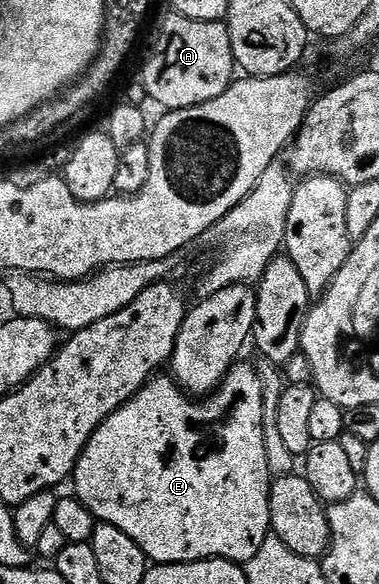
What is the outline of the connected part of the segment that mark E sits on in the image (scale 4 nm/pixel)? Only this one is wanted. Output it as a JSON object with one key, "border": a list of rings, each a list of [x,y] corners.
{"border":[[[245,360],[231,366],[224,376],[221,384],[213,394],[195,400],[184,393],[181,386],[173,377],[155,376],[149,382],[143,384],[140,392],[132,396],[119,410],[112,412],[112,416],[105,418],[92,432],[88,444],[82,450],[78,462],[74,465],[72,483],[73,493],[85,504],[88,512],[99,523],[107,522],[112,528],[120,528],[124,536],[136,540],[140,548],[145,552],[147,559],[154,564],[167,562],[199,562],[205,558],[223,558],[229,562],[245,564],[260,552],[260,544],[271,537],[270,528],[270,484],[272,475],[268,468],[268,456],[264,448],[264,398],[262,396],[262,378],[257,369],[253,370]]]}

